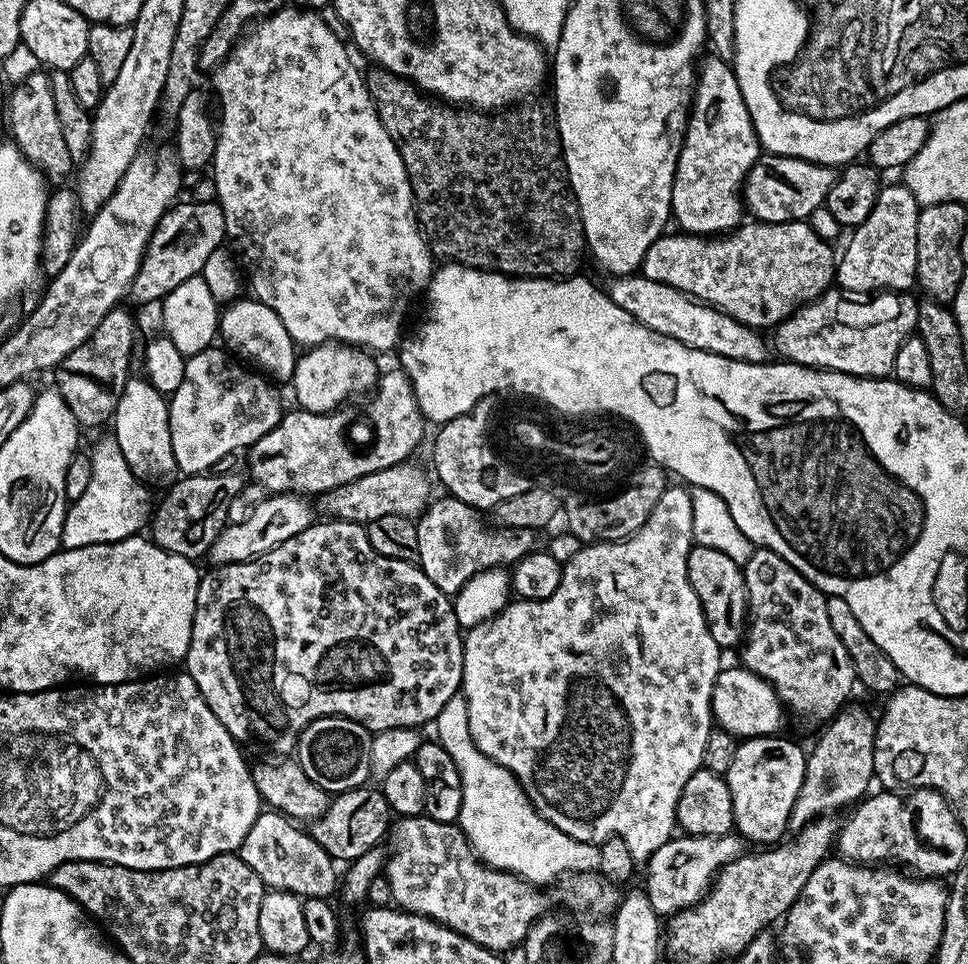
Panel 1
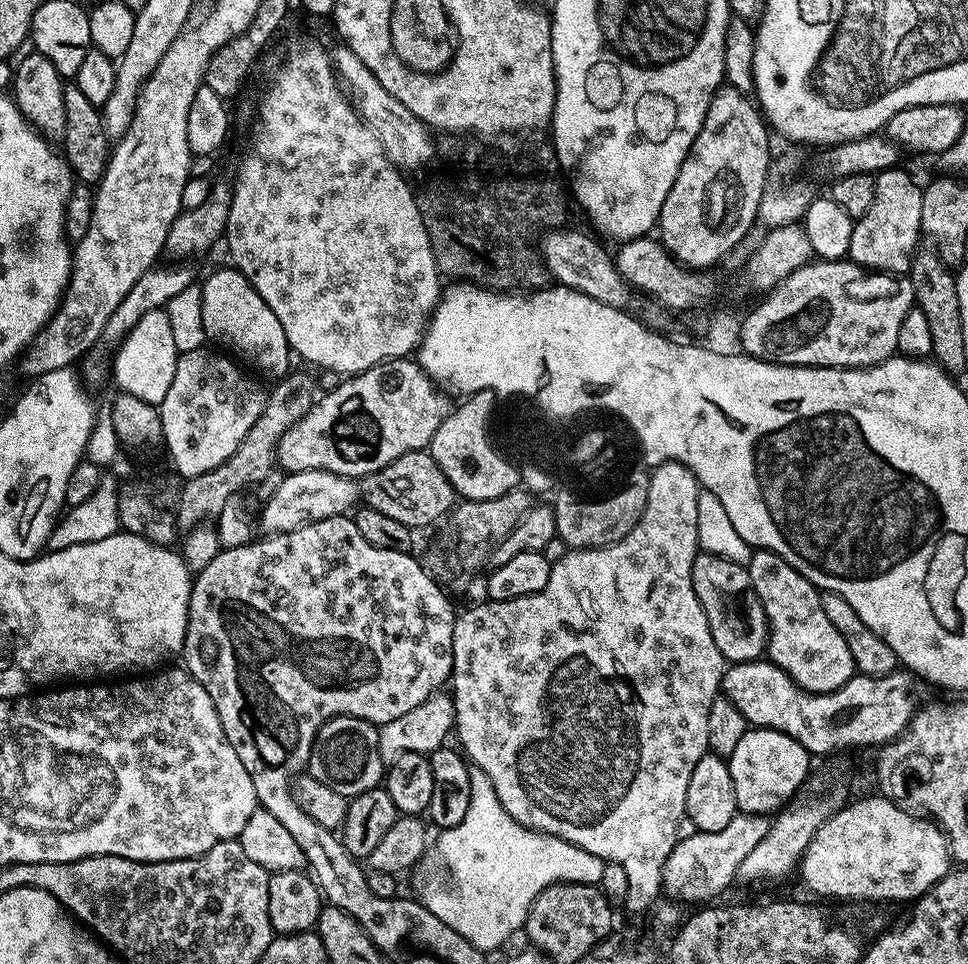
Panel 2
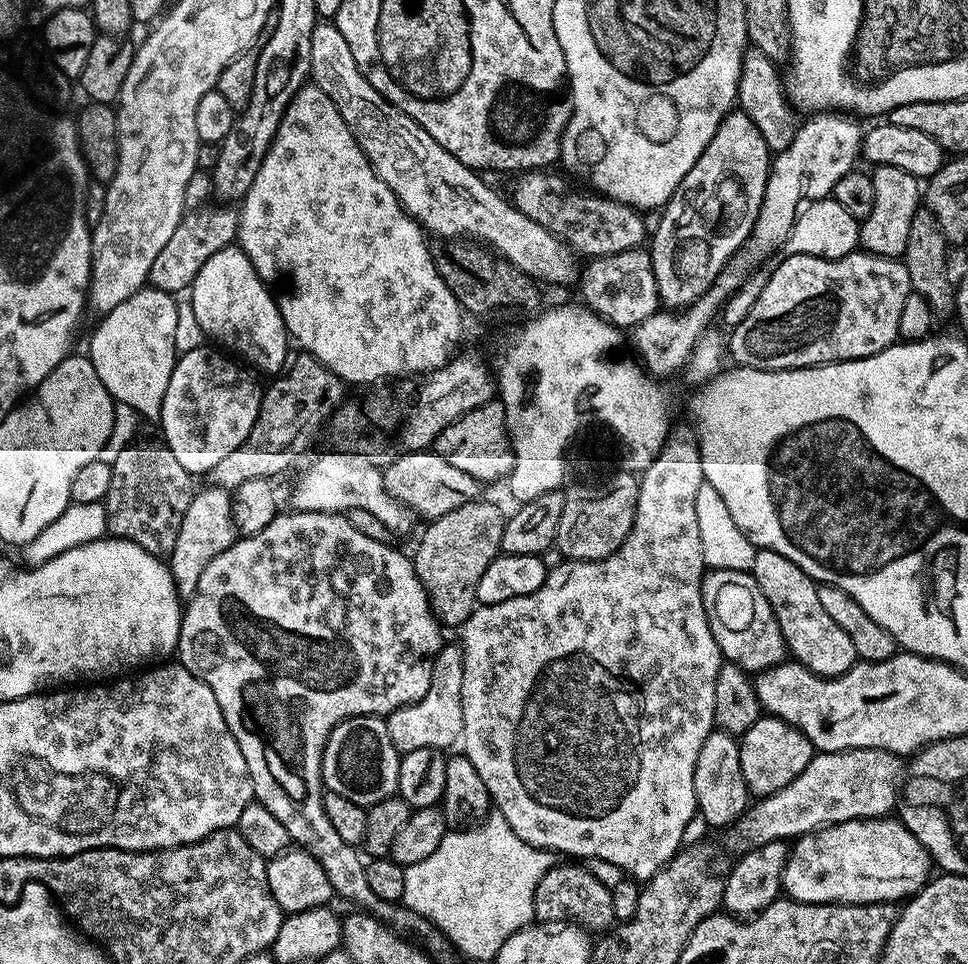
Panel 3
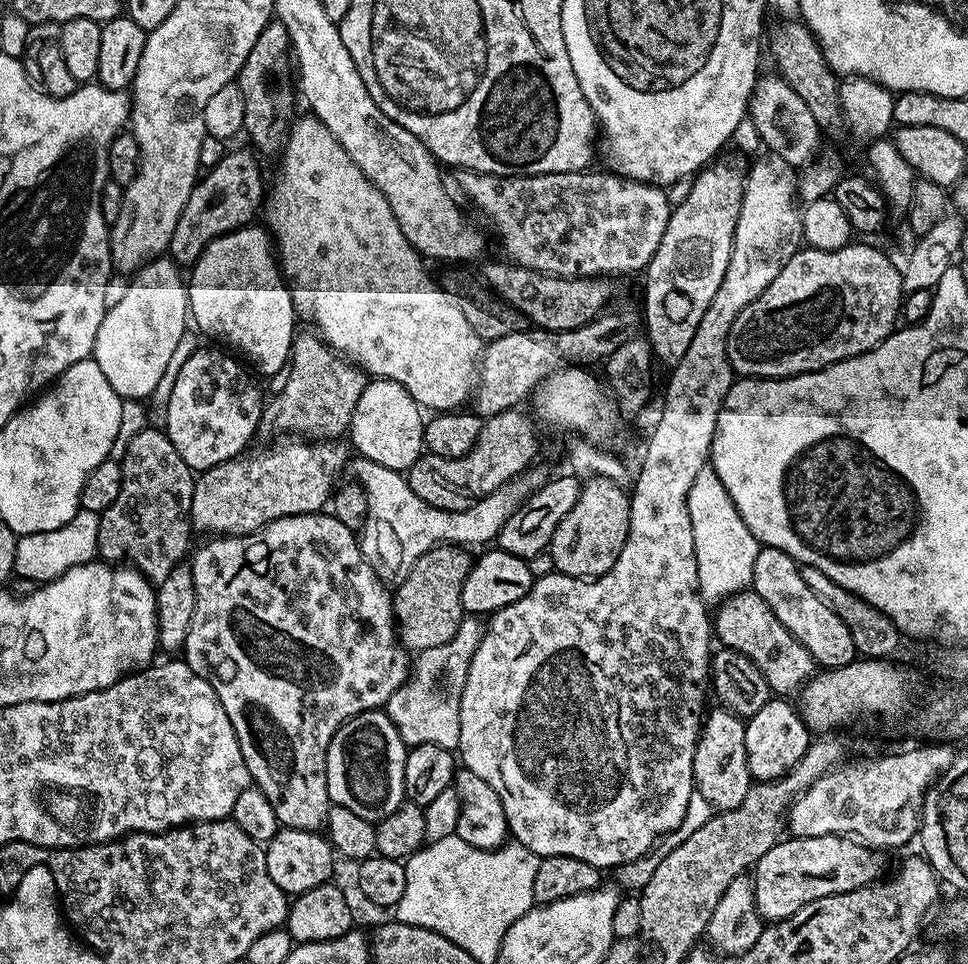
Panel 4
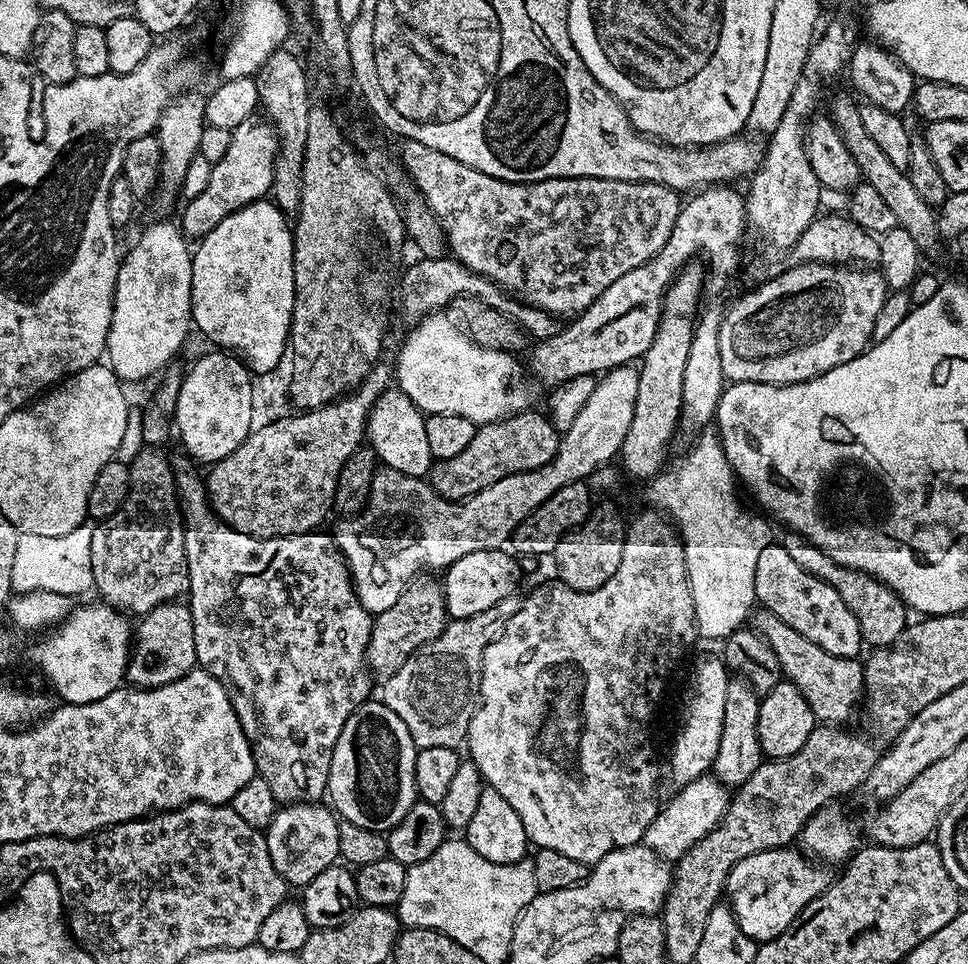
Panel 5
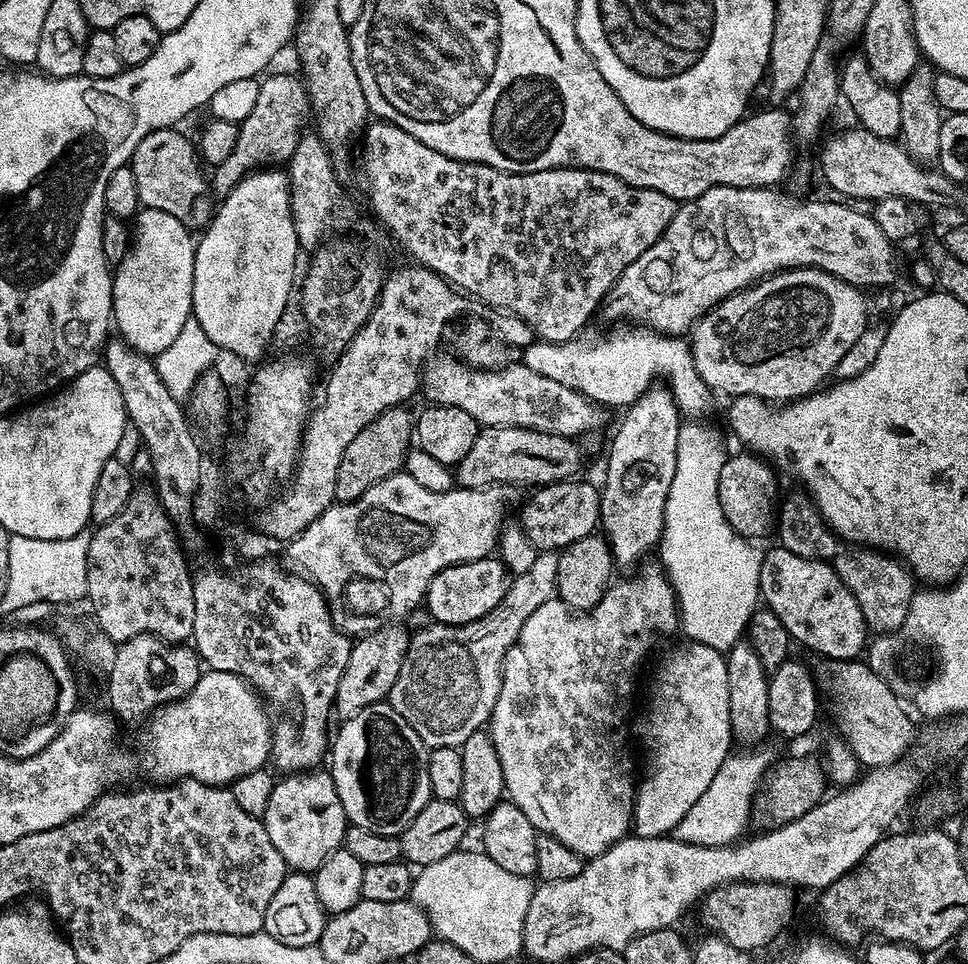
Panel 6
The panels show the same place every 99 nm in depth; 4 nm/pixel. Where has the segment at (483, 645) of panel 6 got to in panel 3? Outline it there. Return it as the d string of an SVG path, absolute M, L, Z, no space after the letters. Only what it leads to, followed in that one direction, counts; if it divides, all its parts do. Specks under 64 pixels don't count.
M456 642L445 643L432 666L430 690L413 704L395 708L386 719L390 730L390 742L394 742L396 751L403 754L410 750L439 748L448 750L452 743L461 739L464 723L462 722L462 670L464 654Z

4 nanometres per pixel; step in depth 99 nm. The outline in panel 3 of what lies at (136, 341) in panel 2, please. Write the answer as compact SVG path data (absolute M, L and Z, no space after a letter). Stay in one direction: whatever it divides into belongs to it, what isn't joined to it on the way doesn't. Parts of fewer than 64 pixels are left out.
M145 286L126 302L103 317L92 332L92 345L86 349L102 386L111 394L116 404L125 404L135 410L140 418L159 421L162 398L170 386L170 374L178 353L174 346L174 329L178 323L177 297L151 286Z

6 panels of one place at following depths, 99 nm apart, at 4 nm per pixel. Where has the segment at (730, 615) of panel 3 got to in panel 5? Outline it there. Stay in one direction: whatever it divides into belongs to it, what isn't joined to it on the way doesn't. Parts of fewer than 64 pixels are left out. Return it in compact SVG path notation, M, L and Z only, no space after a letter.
M758 612L751 617L751 627L768 643L770 650L774 650L783 679L796 686L802 698L810 702L810 710L814 710L821 725L847 725L847 720L855 714L856 708L858 712L861 707L862 697L866 692L863 663L856 658L847 660L834 654L826 654L822 646L814 646L814 642L810 642L810 638L802 638L798 630L790 630L790 626L786 626L786 622L782 622L782 618L778 618L773 612Z

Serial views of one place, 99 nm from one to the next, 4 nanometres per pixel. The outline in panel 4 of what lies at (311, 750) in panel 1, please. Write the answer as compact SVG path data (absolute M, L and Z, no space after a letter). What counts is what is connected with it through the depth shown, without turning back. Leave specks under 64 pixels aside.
M373 710L351 716L334 734L328 747L326 758L326 782L328 798L332 804L346 806L346 810L354 810L362 818L373 822L386 819L398 806L405 803L404 787L406 786L406 758L409 745L398 734L394 722L388 717L387 711Z

